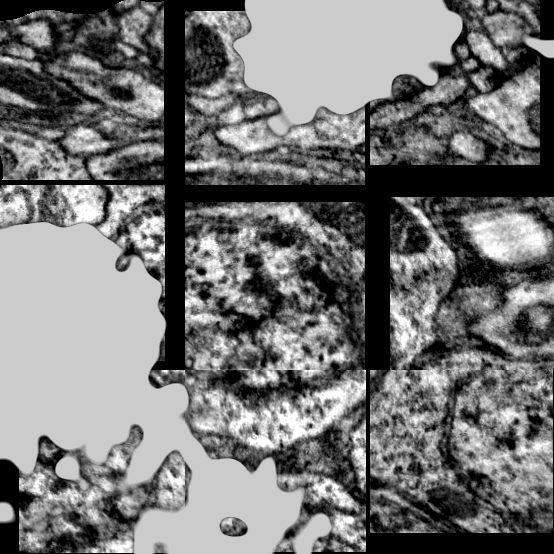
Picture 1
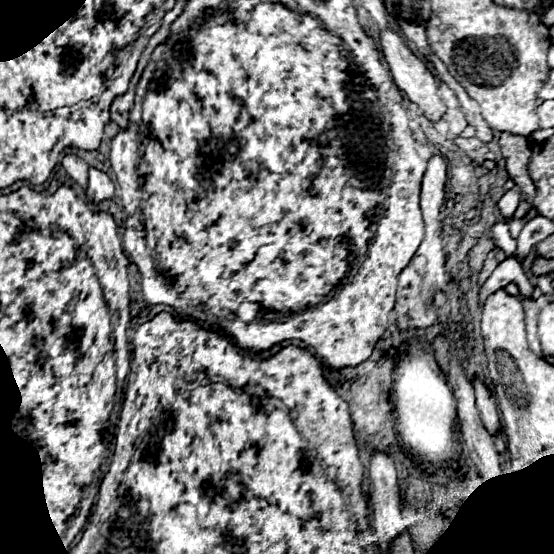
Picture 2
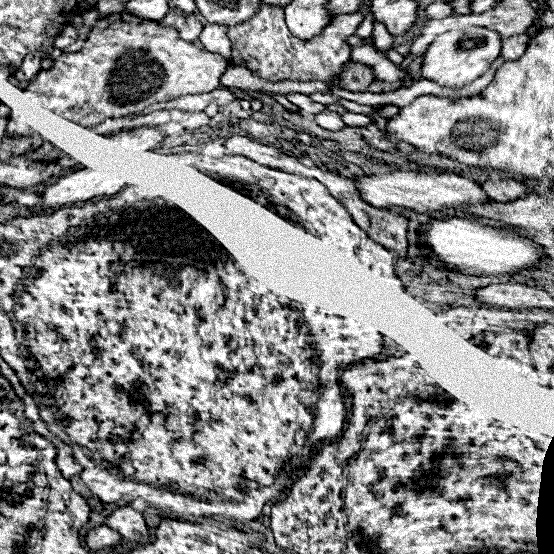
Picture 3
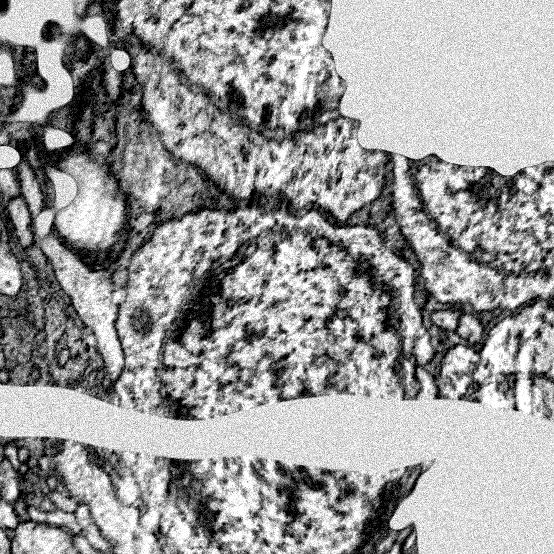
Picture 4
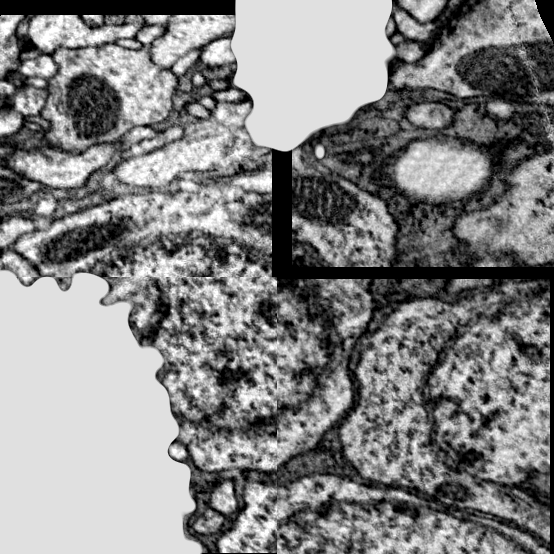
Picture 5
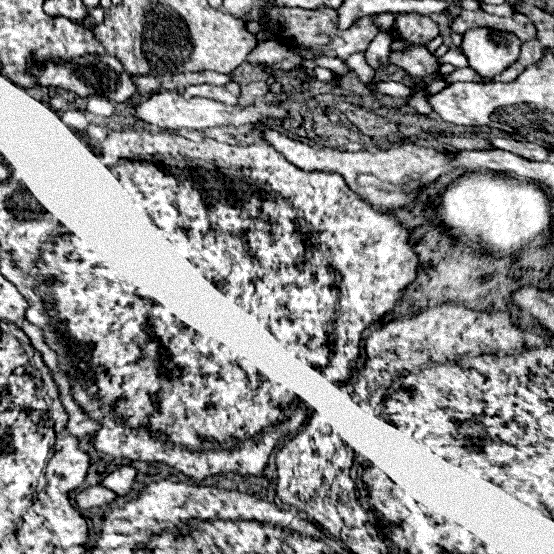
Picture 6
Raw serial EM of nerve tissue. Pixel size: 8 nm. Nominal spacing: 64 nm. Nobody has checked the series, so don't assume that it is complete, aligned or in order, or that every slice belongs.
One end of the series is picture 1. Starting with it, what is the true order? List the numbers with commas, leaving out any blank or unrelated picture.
1, 5, 4, 6, 2, 3

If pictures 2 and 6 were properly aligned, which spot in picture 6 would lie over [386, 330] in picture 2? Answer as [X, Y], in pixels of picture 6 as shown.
[409, 232]

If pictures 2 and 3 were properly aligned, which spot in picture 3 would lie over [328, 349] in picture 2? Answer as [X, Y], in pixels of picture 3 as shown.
[356, 350]

